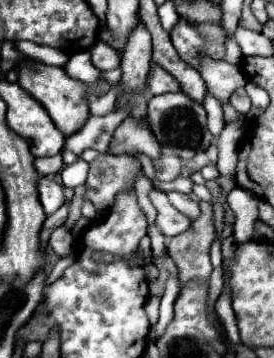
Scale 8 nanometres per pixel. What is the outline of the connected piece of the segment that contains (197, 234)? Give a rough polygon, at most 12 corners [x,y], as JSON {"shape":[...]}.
{"shape":[[214,208],[168,240],[180,284],[210,278],[208,250],[216,240]]}

